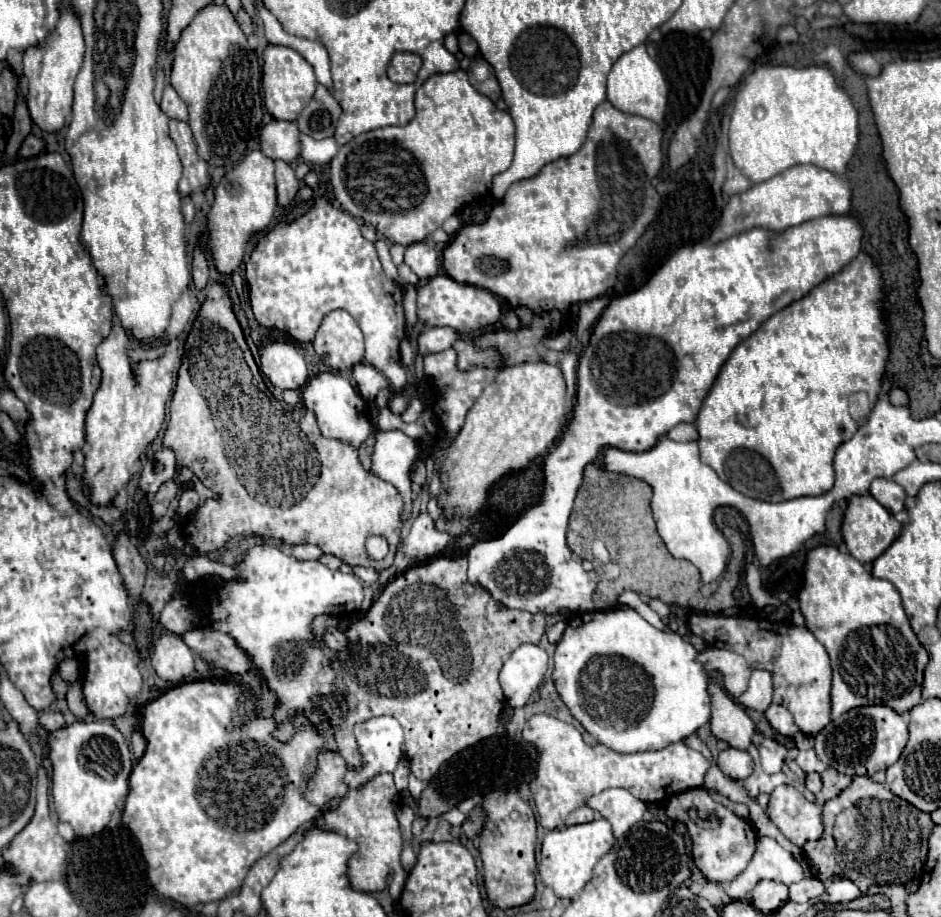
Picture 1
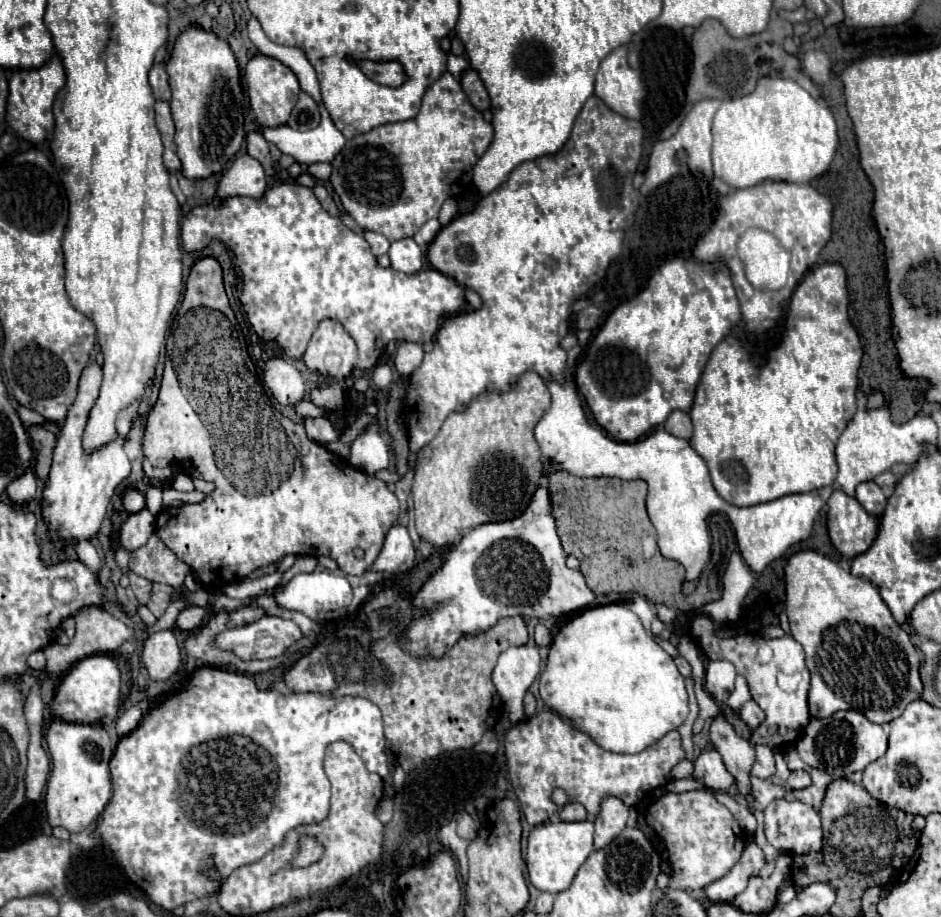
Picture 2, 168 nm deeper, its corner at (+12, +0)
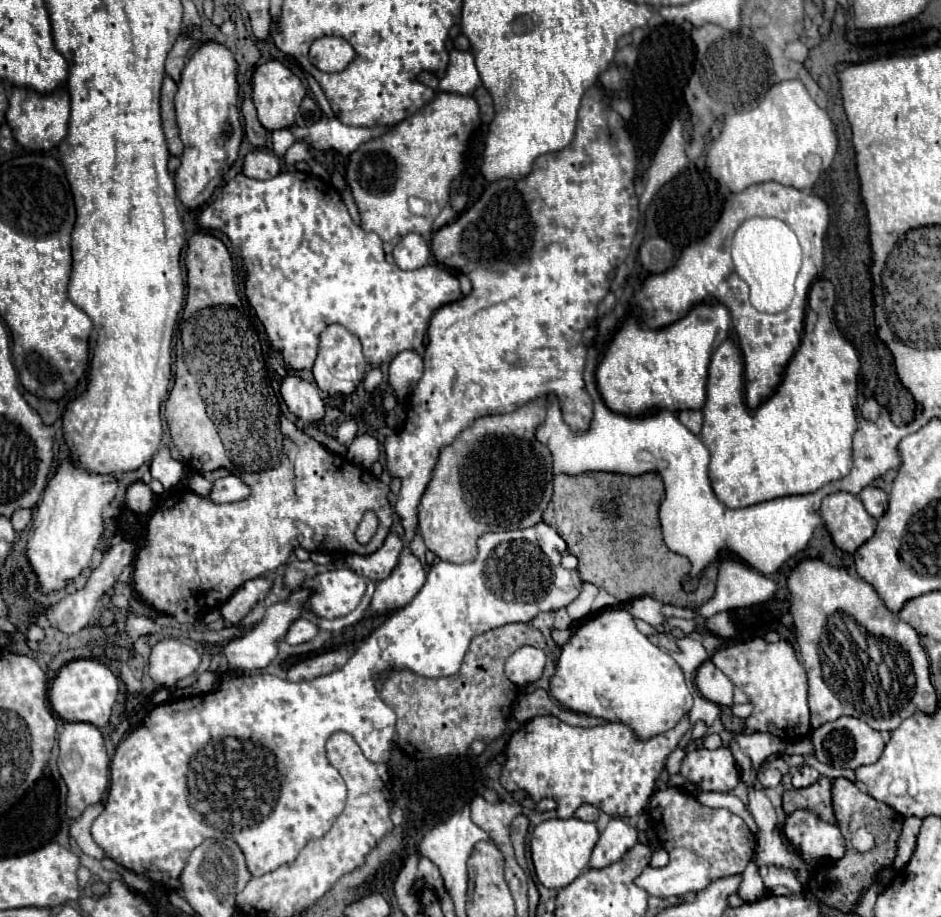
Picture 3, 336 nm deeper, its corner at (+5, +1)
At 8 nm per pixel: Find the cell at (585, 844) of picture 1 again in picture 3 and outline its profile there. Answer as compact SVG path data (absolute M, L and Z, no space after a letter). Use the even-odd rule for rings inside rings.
M549 819L535 827L531 839L531 857L535 865L537 879L547 889L561 889L567 887L579 873L583 873L589 865L591 851L599 839L599 831L595 823L587 823L581 819Z

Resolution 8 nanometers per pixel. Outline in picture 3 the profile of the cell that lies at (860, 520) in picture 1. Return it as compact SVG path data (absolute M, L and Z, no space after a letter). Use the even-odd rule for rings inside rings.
M837 491L827 495L821 505L823 521L833 537L833 543L847 553L855 553L859 545L869 541L875 533L877 521L865 511L859 497Z

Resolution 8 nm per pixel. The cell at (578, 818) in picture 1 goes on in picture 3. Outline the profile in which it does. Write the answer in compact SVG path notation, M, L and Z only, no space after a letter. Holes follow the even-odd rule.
M581 805L581 807L575 811L575 817L581 819L581 821L597 821L599 809L593 807L593 805Z

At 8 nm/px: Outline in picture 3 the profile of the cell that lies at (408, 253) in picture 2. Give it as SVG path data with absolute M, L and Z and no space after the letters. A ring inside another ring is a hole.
M409 233L395 245L393 257L401 269L419 269L427 265L429 253L427 241L419 233Z

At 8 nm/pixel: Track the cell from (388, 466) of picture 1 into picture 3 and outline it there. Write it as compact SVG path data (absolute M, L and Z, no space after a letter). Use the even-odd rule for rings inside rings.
M357 435L353 439L353 445L349 445L349 453L347 459L359 467L369 469L375 461L379 461L381 449L379 449L379 441L371 435Z

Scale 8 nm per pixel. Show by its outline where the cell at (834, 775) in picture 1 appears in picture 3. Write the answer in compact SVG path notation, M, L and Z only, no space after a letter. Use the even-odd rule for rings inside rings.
M821 777L815 785L805 789L789 789L783 795L783 809L785 813L791 813L795 809L809 809L817 813L823 821L835 823L833 807L831 807L831 777Z

